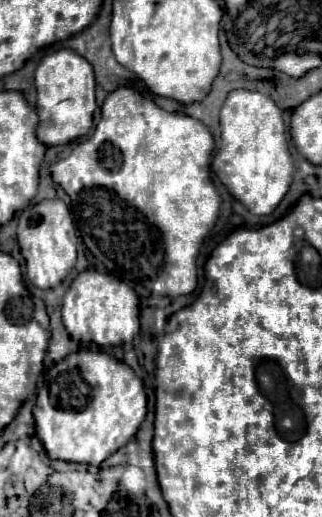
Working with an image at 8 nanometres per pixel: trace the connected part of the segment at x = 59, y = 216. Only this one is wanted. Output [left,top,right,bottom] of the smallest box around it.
[17,199,77,289]

